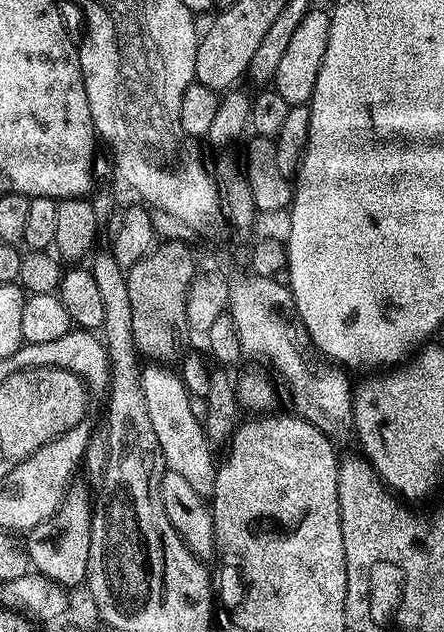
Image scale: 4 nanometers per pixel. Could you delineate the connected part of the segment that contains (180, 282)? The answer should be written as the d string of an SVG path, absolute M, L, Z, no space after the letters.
M167 239L159 242L136 265L126 271L128 298L132 305L132 333L134 345L152 361L166 361L178 347L182 331L187 330L186 306L190 286L194 284L198 263L189 242Z

